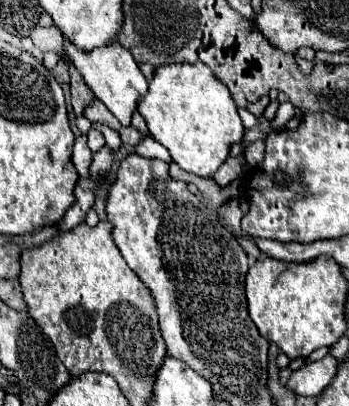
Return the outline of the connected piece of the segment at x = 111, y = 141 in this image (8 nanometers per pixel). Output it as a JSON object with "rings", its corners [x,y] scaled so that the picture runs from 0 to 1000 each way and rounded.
{"rings":[[[269,303],[269,313],[298,333],[304,362],[315,362],[321,377],[338,377],[338,367],[344,367],[344,333],[327,318],[315,318],[315,313],[292,308],[292,303]]]}

